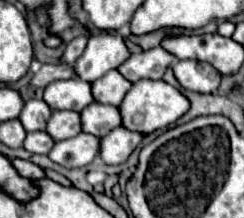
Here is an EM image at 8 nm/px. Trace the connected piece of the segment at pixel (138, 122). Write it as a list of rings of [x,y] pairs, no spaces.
[[[139,80],[131,86],[127,96],[121,102],[121,116],[123,116],[123,126],[149,134],[159,128],[167,128],[169,124],[175,124],[187,110],[189,110],[189,100],[171,84],[165,80]]]

